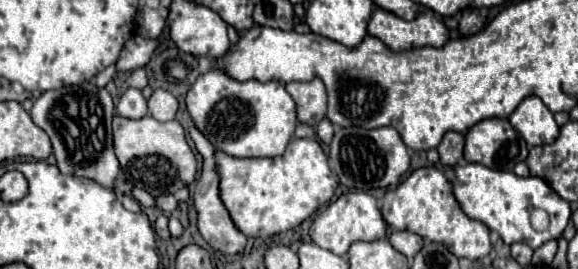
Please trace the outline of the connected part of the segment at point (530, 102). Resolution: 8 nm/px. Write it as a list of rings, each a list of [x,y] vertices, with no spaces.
[[[527,96],[509,118],[513,128],[525,138],[529,146],[555,142],[559,136],[559,126],[553,120],[551,110],[537,96]]]

